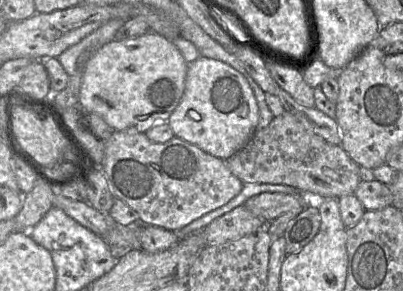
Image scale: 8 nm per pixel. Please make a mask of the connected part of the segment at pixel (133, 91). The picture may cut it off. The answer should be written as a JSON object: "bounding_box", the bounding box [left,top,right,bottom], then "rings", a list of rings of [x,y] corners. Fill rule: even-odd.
{"bounding_box":[78,31,188,133],"rings":[[[152,31],[126,40],[113,39],[110,42],[101,46],[99,49],[94,51],[90,56],[84,59],[84,71],[80,86],[78,103],[80,103],[86,111],[101,117],[112,129],[116,131],[124,131],[129,128],[134,128],[137,132],[145,133],[155,123],[160,121],[167,121],[171,113],[177,107],[185,89],[187,66],[188,63],[185,61],[182,54],[175,46],[175,44],[172,42],[172,40],[169,40],[164,36],[154,33]]]}

